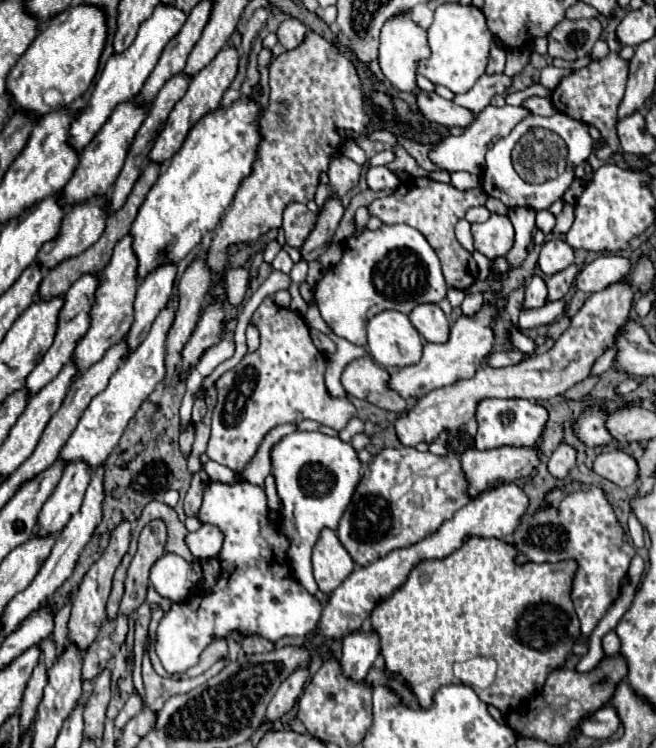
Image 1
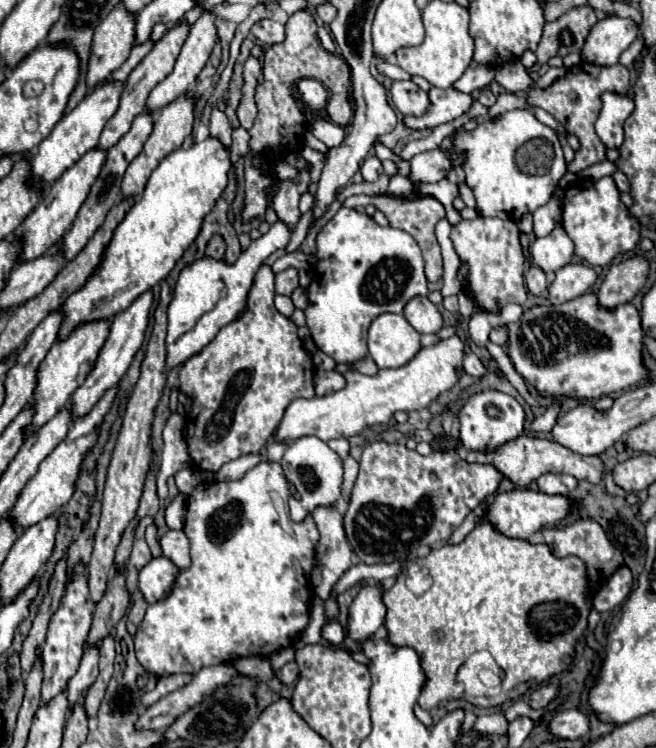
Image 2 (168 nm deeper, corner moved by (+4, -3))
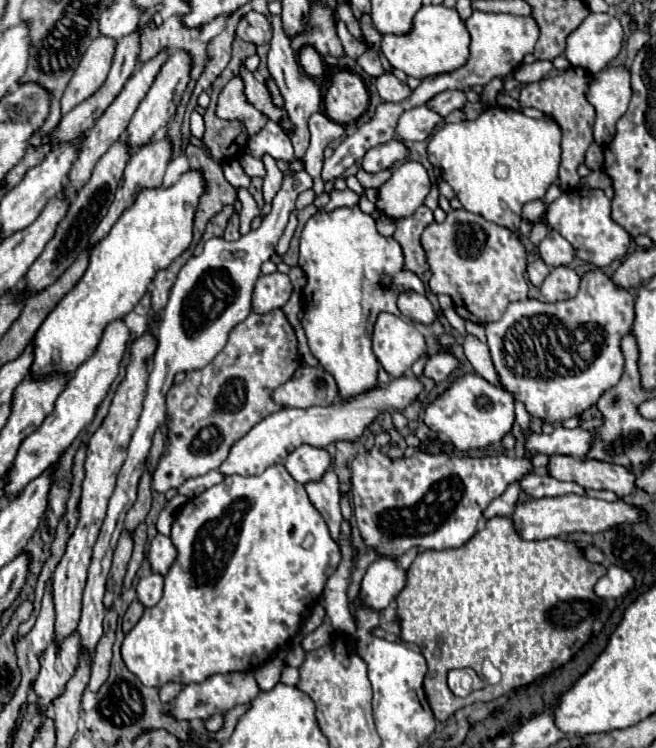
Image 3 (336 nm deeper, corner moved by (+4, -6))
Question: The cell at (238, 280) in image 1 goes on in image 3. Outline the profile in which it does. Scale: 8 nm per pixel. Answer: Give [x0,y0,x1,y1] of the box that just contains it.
[238,189,260,235]

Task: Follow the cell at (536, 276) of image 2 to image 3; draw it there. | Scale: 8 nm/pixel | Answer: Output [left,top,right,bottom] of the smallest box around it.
[528,259,550,287]

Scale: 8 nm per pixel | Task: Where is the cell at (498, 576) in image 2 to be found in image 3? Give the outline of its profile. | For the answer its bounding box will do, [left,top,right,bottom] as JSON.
[396,517,606,721]

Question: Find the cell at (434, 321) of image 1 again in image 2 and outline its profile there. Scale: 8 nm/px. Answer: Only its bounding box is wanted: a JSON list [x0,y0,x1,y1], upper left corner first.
[404,296,442,334]

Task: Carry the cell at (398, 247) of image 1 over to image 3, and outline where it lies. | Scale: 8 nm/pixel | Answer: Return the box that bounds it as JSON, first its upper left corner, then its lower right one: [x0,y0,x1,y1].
[300,207,424,397]

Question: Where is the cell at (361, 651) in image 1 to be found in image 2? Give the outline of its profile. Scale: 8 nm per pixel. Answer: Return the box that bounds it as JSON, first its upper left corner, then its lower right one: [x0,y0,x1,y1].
[348,584,386,642]

